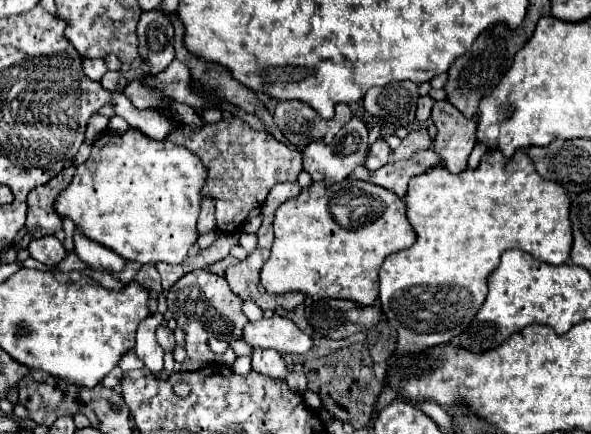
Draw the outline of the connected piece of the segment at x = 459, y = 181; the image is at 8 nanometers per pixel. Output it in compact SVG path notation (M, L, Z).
M521 149L517 151L511 159L505 159L503 153L497 153L495 151L487 151L479 163L477 169L465 169L461 173L449 173L449 169L445 167L429 167L425 173L417 175L417 177L411 177L409 181L409 191L405 195L405 205L407 205L407 219L411 223L411 227L417 231L417 241L409 247L409 249L403 249L403 251L397 251L393 255L389 255L383 265L381 265L381 271L379 271L379 301L381 301L381 307L383 307L383 313L387 317L387 321L397 329L399 333L399 351L415 351L415 349L423 349L423 347L431 347L431 345L439 345L439 343L449 343L453 341L469 323L471 319L475 317L475 313L479 311L481 303L485 301L485 295L487 295L487 275L497 267L499 263L499 257L503 251L507 249L521 249L529 255L533 255L537 261L543 261L543 263L549 263L549 265L561 265L569 259L569 251L571 251L571 243L573 243L573 237L571 237L571 223L569 223L569 195L567 191L561 187L561 185L555 185L553 181L545 181L543 177L537 175L531 159L527 157L527 153Z

